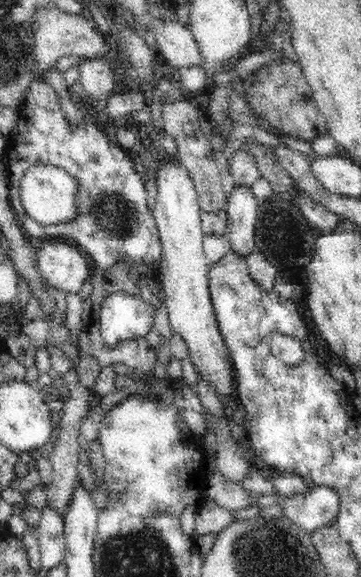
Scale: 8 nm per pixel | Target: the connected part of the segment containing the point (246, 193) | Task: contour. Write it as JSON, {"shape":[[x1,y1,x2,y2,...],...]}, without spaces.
{"shape":[[231,183,226,190,225,202,227,204,227,220,228,231,230,231,230,247,239,255,247,255,255,248,255,231,258,218,259,200,255,198,256,190,254,187,246,183]]}

